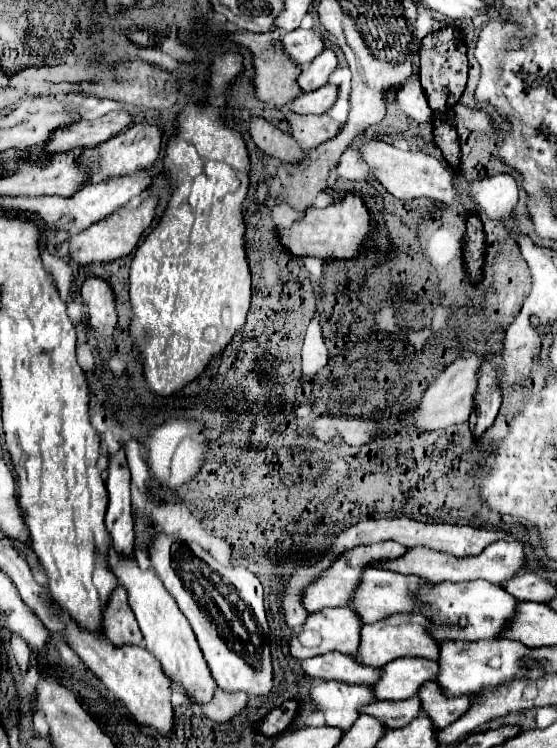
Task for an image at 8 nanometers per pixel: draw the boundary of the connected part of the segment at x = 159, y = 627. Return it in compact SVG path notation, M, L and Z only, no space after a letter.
M119 558L111 566L111 570L117 576L117 580L125 586L125 590L129 592L129 602L131 602L131 608L139 622L139 628L143 632L145 648L159 660L163 674L171 682L181 684L195 704L211 702L211 698L217 690L217 682L209 672L209 666L203 658L203 652L195 640L195 634L193 634L187 618L181 614L173 596L163 588L163 584L155 576L155 572L141 570L135 562L123 560L123 558Z

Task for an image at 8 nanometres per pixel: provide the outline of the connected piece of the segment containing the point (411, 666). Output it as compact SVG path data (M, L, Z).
M399 658L383 668L381 680L375 684L377 700L405 700L417 696L421 686L435 680L439 664L427 658Z

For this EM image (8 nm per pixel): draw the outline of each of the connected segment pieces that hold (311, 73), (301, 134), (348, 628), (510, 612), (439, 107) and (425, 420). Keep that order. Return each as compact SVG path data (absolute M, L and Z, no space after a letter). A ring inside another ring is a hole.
M327 48L307 68L303 68L297 82L303 88L303 92L317 90L329 82L329 76L333 74L335 68L337 68L337 56L335 56L333 48Z
M287 112L285 114L293 138L303 146L303 148L315 148L317 144L329 140L335 136L341 128L339 122L329 118L327 114L295 114Z
M349 606L323 608L315 614L311 614L307 618L307 622L301 626L301 630L293 634L291 644L289 644L289 652L299 660L319 656L319 654L331 652L331 650L355 654L359 650L359 642L361 642L361 628L363 628L361 616L355 610L351 610Z
M487 580L429 584L419 592L419 600L423 602L421 612L435 620L431 634L439 640L495 640L507 628L507 622L511 622L519 604L519 600L501 584L491 584Z
M443 26L421 40L421 86L429 98L429 106L435 112L443 112L443 108L453 106L461 98L467 84L467 50L465 42L459 40L459 34L461 32L447 32L447 26Z
M471 354L469 358L457 358L453 364L449 364L443 374L425 390L415 422L425 430L447 428L451 424L465 422L475 406L475 394L479 390L479 368L485 360L487 354Z

